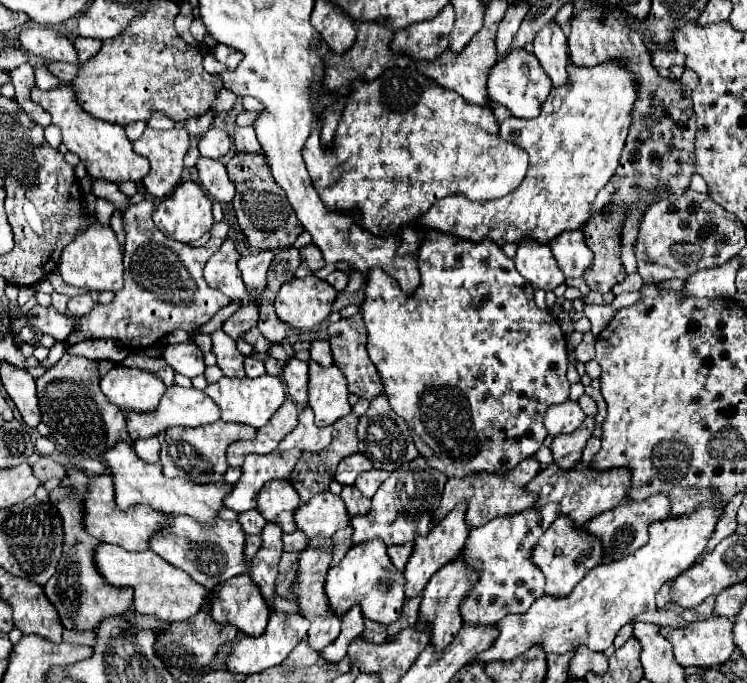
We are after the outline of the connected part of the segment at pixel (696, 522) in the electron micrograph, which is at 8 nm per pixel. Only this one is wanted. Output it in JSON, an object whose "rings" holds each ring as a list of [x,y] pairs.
{"rings":[[[714,491],[710,505],[702,505],[690,513],[652,523],[650,539],[644,547],[628,557],[594,567],[570,595],[562,599],[544,595],[536,603],[532,603],[532,607],[524,615],[506,615],[504,619],[500,619],[500,623],[496,623],[496,627],[500,625],[498,639],[476,659],[480,663],[494,659],[510,661],[536,643],[542,643],[546,653],[558,655],[580,645],[586,645],[592,651],[606,651],[622,625],[644,611],[656,611],[654,597],[664,583],[672,581],[704,555],[706,543],[714,535],[716,525],[724,515],[724,507],[726,503],[722,501],[720,491]]]}

